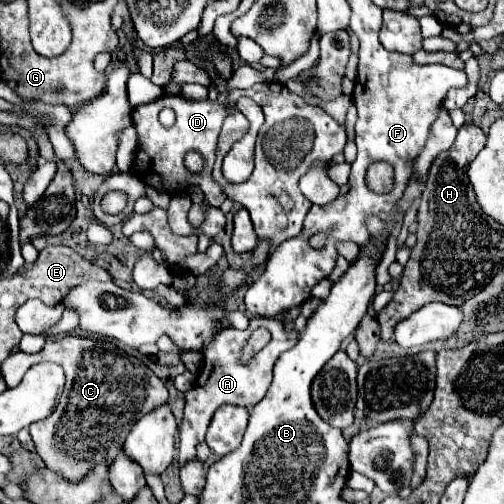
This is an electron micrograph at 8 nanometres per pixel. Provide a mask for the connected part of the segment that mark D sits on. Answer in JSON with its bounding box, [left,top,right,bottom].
[133,95,231,207]

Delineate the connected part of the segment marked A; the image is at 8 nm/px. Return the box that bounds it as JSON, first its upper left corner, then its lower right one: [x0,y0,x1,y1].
[179,319,299,467]

